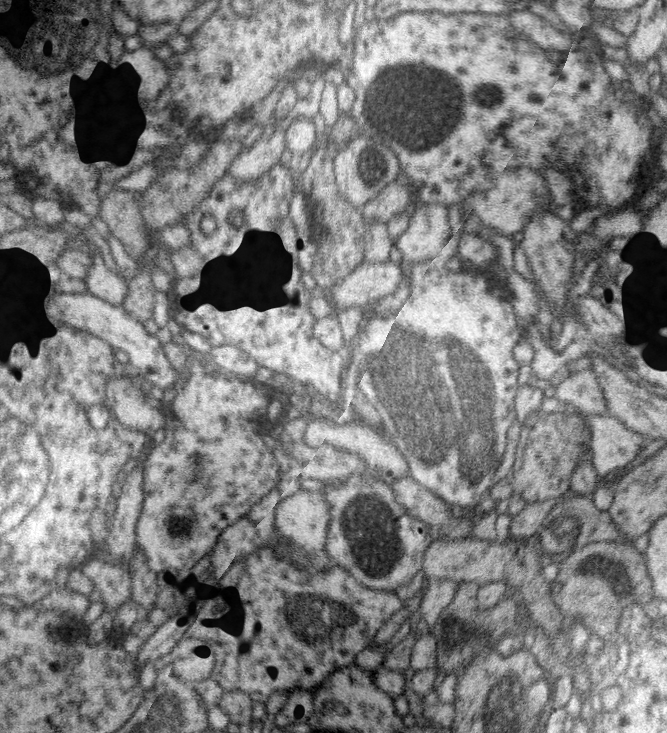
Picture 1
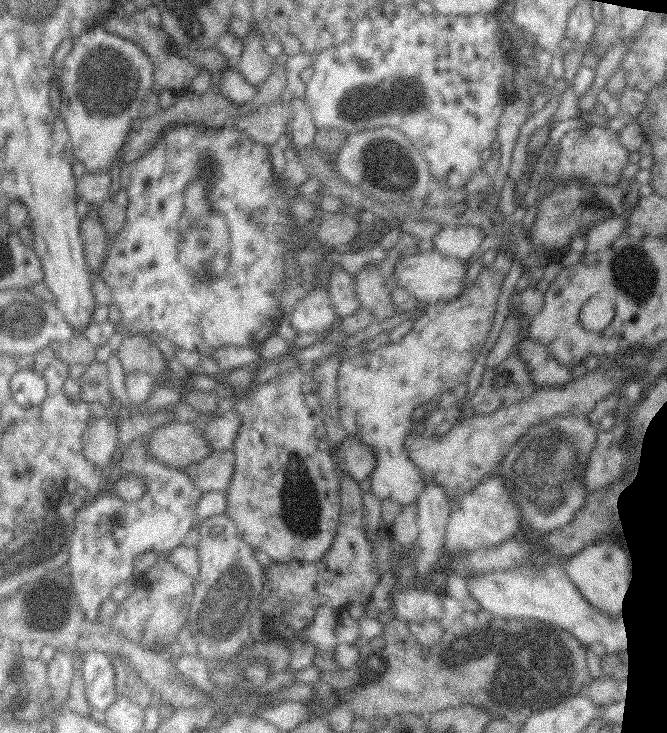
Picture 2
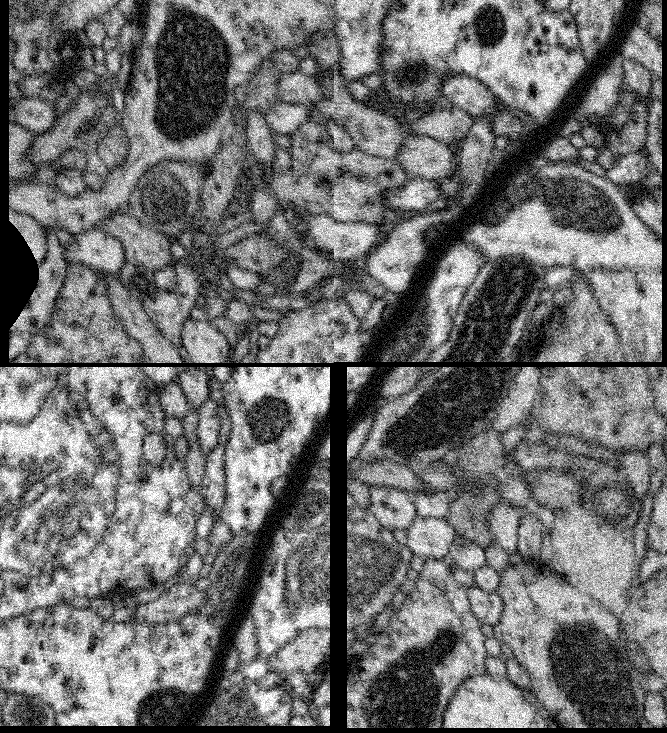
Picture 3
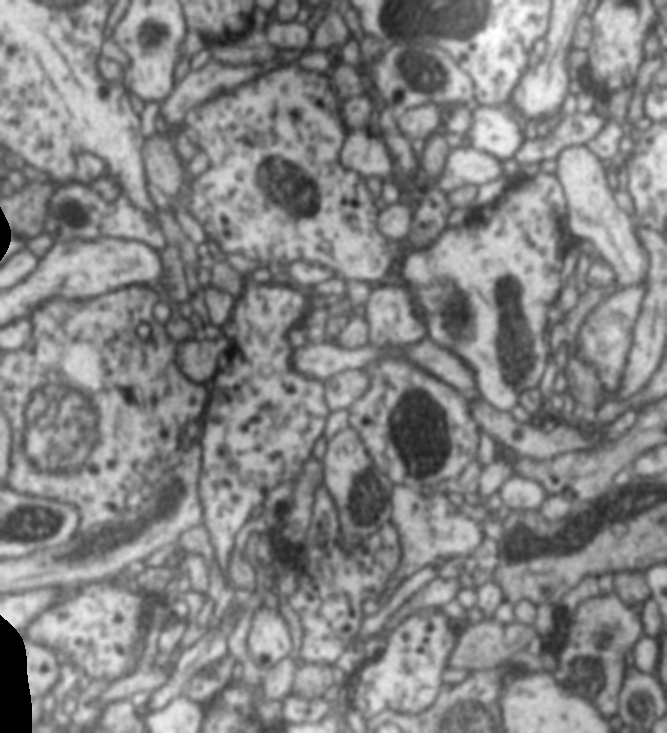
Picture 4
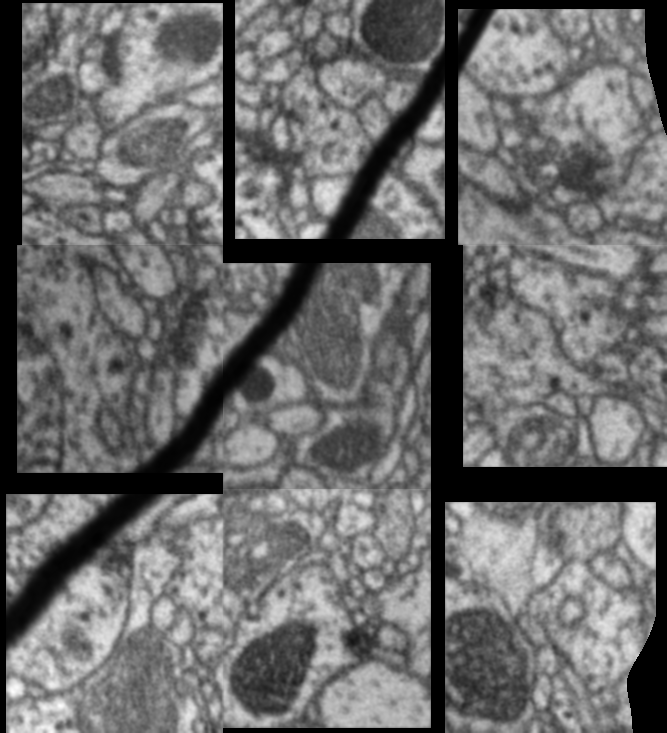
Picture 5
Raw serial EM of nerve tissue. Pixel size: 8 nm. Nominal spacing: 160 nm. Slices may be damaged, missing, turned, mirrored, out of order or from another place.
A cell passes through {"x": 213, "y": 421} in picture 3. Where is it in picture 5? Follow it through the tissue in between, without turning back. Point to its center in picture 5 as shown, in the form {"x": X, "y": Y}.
{"x": 160, "y": 419}

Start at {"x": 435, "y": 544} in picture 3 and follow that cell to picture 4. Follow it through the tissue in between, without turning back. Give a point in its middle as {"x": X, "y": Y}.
{"x": 518, "y": 493}

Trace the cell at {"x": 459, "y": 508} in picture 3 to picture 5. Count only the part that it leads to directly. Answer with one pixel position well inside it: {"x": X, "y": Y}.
{"x": 396, "y": 523}

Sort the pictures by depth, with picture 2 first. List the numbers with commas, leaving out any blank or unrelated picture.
2, 4, 1, 5, 3

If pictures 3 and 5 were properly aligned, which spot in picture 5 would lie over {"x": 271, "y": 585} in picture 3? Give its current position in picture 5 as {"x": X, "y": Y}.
{"x": 205, "y": 560}

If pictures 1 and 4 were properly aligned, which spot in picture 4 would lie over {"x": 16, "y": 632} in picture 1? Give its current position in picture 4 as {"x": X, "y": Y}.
{"x": 108, "y": 587}

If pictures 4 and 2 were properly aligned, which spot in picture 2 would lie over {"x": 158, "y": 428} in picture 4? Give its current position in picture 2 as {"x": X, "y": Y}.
{"x": 49, "y": 476}

